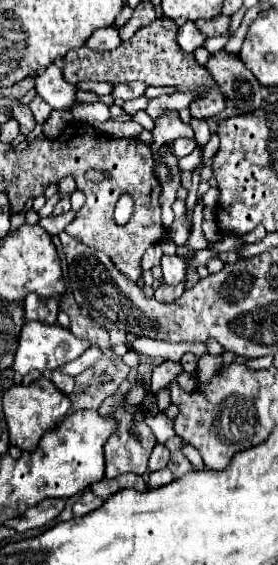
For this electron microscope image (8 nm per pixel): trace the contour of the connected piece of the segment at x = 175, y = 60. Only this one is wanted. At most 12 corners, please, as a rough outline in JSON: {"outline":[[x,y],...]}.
{"outline":[[155,18],[115,50],[79,48],[63,58],[69,84],[133,82],[205,94],[191,118],[225,110],[227,98],[177,24]]}

